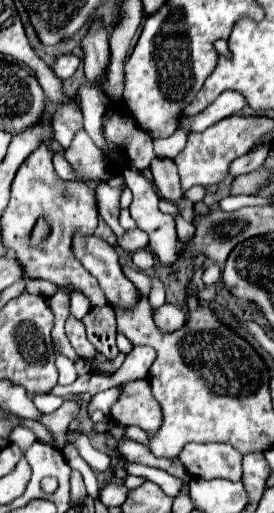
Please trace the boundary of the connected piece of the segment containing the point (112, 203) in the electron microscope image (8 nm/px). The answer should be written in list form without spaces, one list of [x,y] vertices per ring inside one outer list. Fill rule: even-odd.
[[[109,184],[97,186],[97,198],[99,198],[99,216],[111,226],[115,236],[121,236],[125,230],[119,226],[119,198],[121,198],[123,186],[111,188]]]

